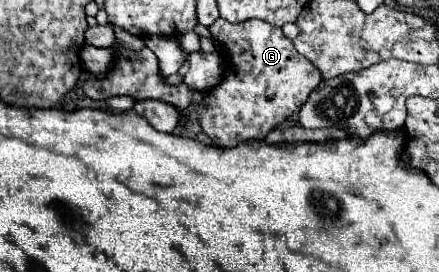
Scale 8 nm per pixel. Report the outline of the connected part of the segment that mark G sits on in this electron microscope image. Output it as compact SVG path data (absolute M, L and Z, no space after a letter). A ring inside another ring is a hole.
M218 18L210 26L210 32L216 42L230 48L230 66L222 84L208 92L204 106L198 110L202 130L218 146L230 148L246 140L264 140L268 132L298 112L310 92L322 82L318 68L308 58L298 54L292 40L286 38L280 28L268 22L254 18L232 24ZM234 40L238 40L238 44L234 44Z

